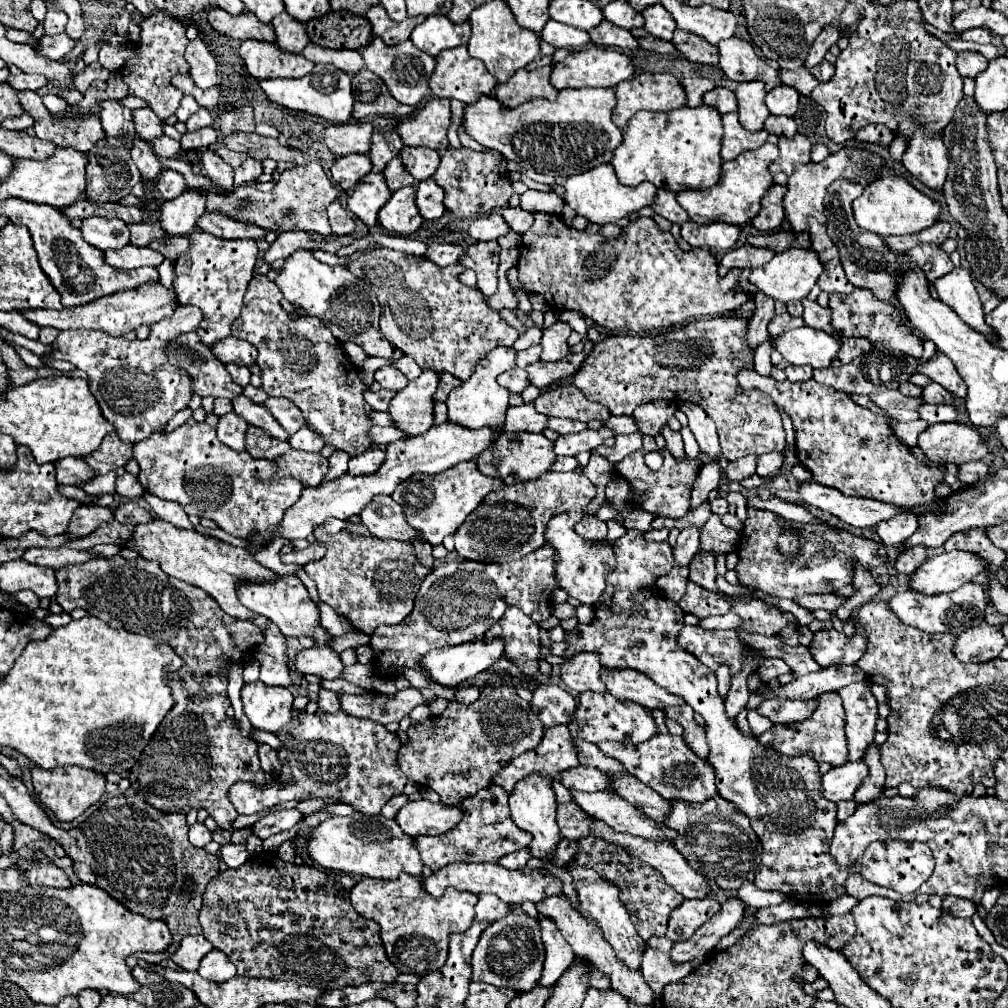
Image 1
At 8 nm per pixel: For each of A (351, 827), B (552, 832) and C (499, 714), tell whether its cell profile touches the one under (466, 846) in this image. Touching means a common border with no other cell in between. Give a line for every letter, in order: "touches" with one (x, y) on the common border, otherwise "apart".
A: touches (419, 852)
B: touches (515, 822)
C: touches (474, 793)

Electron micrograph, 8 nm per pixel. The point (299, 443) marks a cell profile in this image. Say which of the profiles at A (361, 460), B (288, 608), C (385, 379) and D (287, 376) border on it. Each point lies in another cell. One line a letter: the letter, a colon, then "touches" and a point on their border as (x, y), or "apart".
A: apart
B: apart
C: apart
D: touches (316, 432)

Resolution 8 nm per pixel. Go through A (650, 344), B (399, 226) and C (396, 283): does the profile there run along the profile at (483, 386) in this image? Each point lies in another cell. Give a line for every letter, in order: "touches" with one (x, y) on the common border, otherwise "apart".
A: apart
B: apart
C: touches (478, 362)

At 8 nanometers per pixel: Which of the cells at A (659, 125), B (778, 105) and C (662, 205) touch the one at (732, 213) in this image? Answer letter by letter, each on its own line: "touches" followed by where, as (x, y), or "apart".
A: touches (708, 187)
B: apart
C: touches (682, 207)

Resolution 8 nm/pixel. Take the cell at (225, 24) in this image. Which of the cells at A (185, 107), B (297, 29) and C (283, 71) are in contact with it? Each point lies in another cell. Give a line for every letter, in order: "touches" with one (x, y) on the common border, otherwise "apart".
A: apart
B: touches (274, 32)
C: touches (258, 40)

